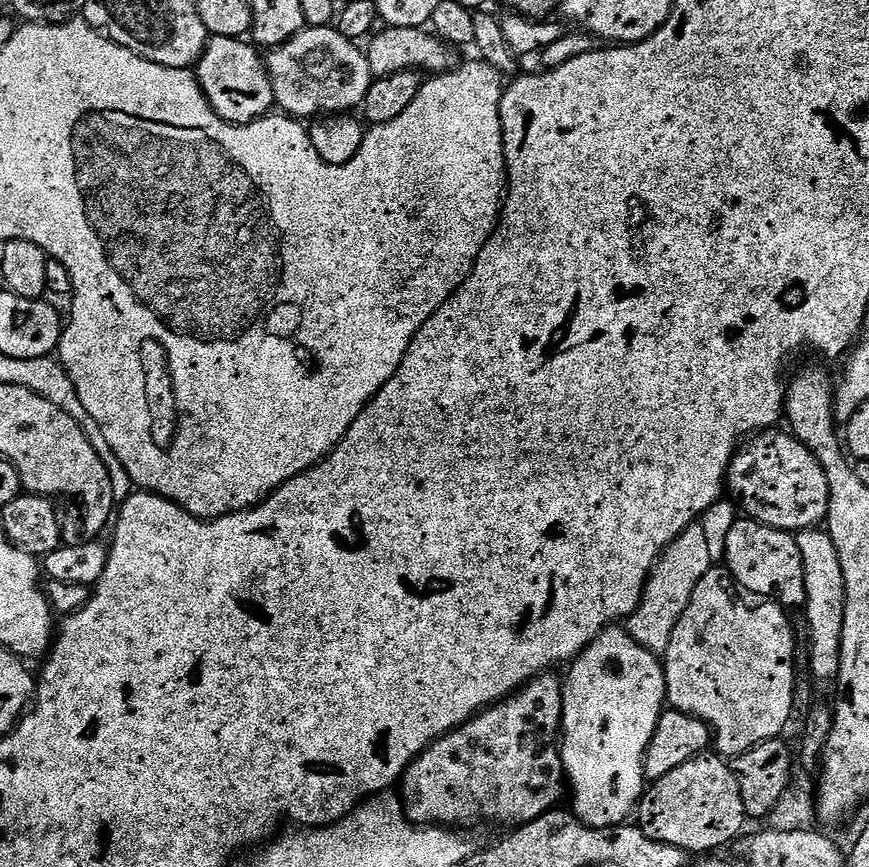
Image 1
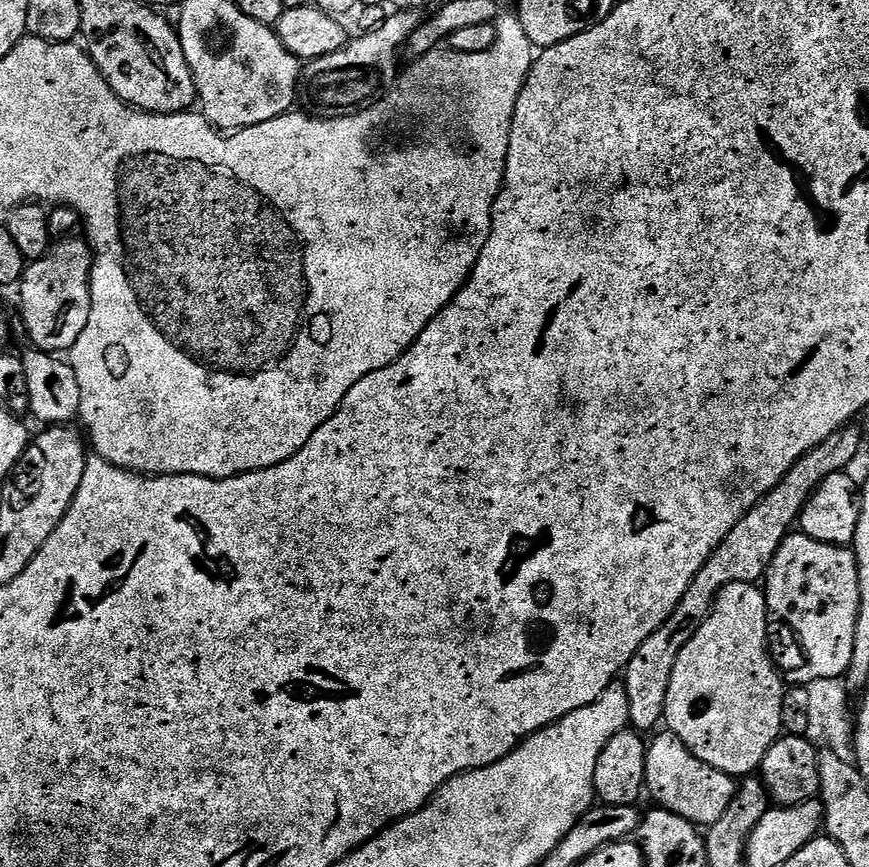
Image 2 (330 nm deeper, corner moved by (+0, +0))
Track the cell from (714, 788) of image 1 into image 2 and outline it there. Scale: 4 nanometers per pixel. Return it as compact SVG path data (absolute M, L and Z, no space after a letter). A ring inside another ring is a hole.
M664 730L656 735L651 737L653 740L647 745L644 775L647 795L652 795L659 807L670 810L697 826L710 826L718 822L734 798L737 781L698 759L673 732Z

